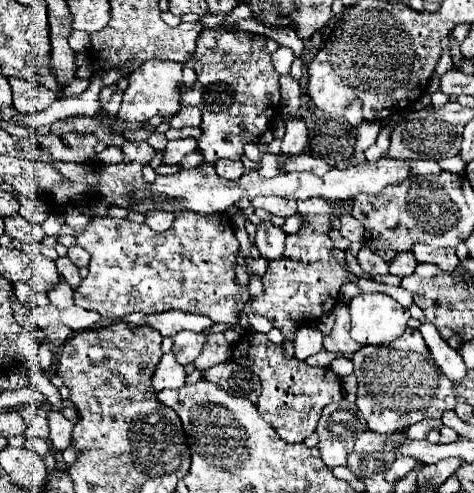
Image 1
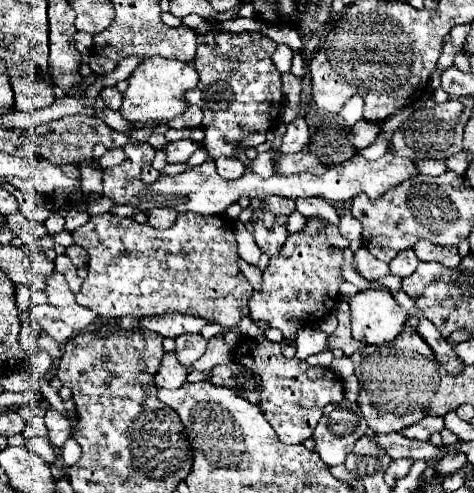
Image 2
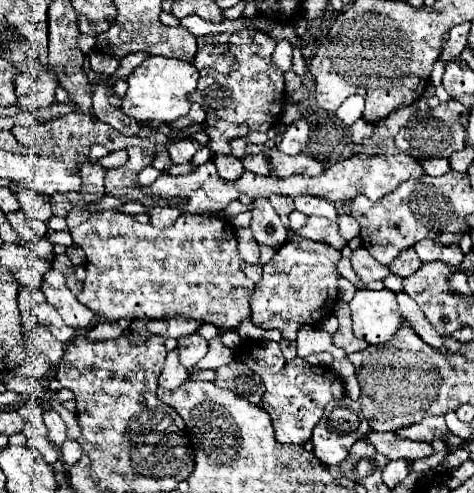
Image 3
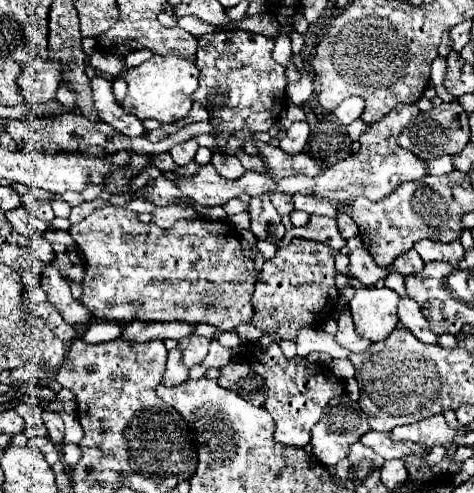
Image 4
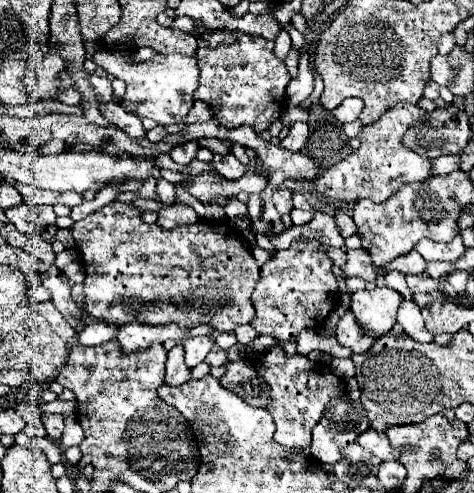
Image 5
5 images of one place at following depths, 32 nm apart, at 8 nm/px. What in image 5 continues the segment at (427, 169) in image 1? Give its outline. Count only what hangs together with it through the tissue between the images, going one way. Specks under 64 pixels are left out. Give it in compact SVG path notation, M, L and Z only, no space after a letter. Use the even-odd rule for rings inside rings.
M440 156L432 160L434 174L448 174L454 170L458 170L458 156Z

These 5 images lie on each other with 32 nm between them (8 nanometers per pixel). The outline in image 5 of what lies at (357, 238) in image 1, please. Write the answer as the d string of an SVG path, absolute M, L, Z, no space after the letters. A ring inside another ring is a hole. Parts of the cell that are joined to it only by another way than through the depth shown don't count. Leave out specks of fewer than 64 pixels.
M338 212L336 214L336 224L338 224L338 230L340 230L342 238L350 238L350 236L356 234L356 224L354 224L354 220L348 214Z

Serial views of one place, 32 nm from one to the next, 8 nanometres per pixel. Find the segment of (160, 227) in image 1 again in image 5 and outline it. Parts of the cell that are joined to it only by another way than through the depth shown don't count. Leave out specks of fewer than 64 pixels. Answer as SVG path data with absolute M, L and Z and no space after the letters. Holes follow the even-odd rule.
M172 204L172 206L160 208L156 214L158 214L156 224L162 228L174 228L176 224L198 220L198 214L194 212L194 208L190 208L186 204Z

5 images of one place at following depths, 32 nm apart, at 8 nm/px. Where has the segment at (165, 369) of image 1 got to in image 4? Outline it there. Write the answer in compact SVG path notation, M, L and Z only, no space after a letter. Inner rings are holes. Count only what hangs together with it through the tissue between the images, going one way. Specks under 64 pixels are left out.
M174 348L174 350L168 352L166 372L164 372L160 384L166 386L166 388L172 388L172 386L178 386L186 380L188 380L188 368L184 368L184 364L180 360L180 348Z

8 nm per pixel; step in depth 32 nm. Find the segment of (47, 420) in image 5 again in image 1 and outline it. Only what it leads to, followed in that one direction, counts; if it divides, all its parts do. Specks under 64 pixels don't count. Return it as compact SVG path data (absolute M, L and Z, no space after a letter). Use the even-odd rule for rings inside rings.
M52 410L48 414L48 422L50 422L50 442L52 442L52 446L60 452L66 450L72 442L74 424L70 420L66 420L60 410Z

